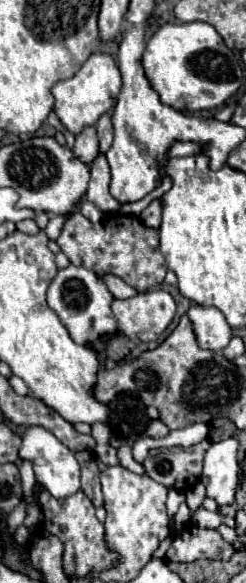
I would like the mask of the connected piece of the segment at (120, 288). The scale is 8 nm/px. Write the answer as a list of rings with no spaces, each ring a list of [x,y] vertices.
[[[104,275],[102,279],[104,279],[106,287],[110,289],[110,293],[112,293],[116,299],[130,299],[130,297],[138,295],[138,291],[136,291],[134,287],[126,285],[120,277],[114,277],[114,275]]]

